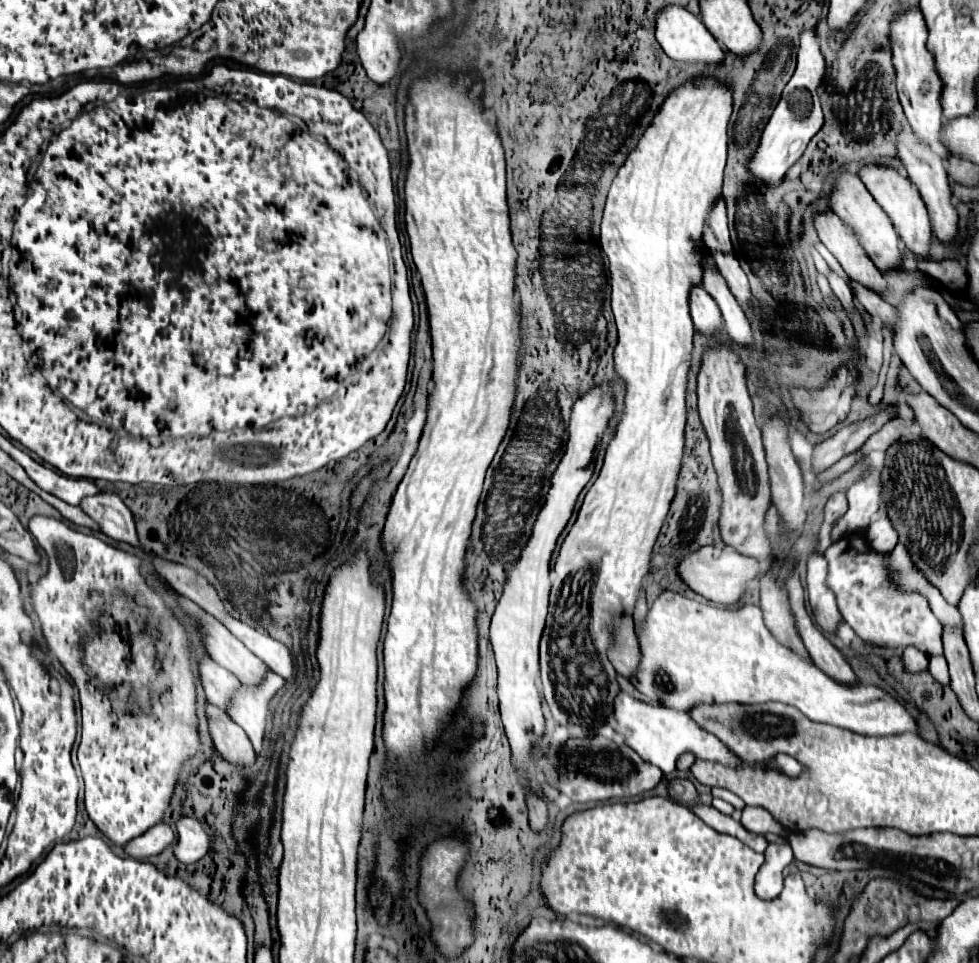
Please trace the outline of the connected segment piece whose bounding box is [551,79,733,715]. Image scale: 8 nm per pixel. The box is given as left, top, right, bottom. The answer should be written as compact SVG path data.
M699 79L697 83L687 83L685 87L675 89L663 103L661 111L655 115L653 123L647 127L645 135L641 137L639 145L635 151L631 151L631 155L627 157L625 165L619 169L611 189L609 189L609 197L607 197L607 205L605 205L605 213L603 213L603 221L601 221L601 233L599 233L599 243L603 253L609 259L609 271L611 271L611 307L613 307L613 315L617 321L617 329L619 329L619 343L615 347L615 373L623 379L625 383L625 401L623 401L623 413L619 417L619 423L615 427L615 433L609 441L609 447L605 451L605 461L603 467L599 471L597 481L591 485L591 489L587 491L583 505L579 509L577 521L571 527L569 535L565 537L557 561L555 561L555 569L553 569L553 587L551 593L559 593L563 591L563 587L569 587L571 581L579 579L583 583L583 587L589 587L589 635L591 641L595 645L595 649L599 649L599 661L603 665L603 671L607 673L607 693L603 695L603 705L607 711L607 715L611 715L613 711L613 701L619 695L619 683L617 683L617 671L611 665L609 657L607 657L607 649L611 649L615 645L615 621L621 615L633 615L635 611L635 603L645 587L645 579L649 575L649 563L651 563L651 553L653 553L653 545L657 541L657 535L665 523L665 517L669 513L669 505L675 497L675 485L677 485L677 477L681 471L681 461L683 461L683 453L685 453L685 427L687 427L687 379L691 373L691 353L693 353L693 337L695 337L695 327L693 327L693 319L689 313L689 295L693 287L701 287L703 285L703 257L705 257L705 243L703 243L703 231L707 225L707 219L711 215L711 209L715 207L717 199L721 197L721 185L723 185L723 169L725 169L725 159L727 159L727 123L733 111L733 103L731 103L731 87L729 85L721 85L715 79Z

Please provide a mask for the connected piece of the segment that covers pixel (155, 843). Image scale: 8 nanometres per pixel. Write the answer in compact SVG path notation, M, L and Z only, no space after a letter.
M159 823L155 827L151 827L149 831L145 831L141 837L131 839L125 845L125 851L131 857L151 857L151 855L159 855L163 849L167 849L169 845L173 845L177 841L177 833L169 823Z

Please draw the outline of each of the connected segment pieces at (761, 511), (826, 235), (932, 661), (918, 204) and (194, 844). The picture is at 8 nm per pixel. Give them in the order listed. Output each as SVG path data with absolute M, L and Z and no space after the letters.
M723 345L705 353L703 367L697 379L697 395L699 415L711 441L711 455L723 491L723 505L719 517L721 537L741 555L755 557L763 563L769 553L769 539L763 531L763 517L771 503L769 475L761 443L761 431L753 417L751 397L745 387L745 367L729 347Z
M823 213L815 217L815 229L823 245L833 253L833 257L841 263L845 273L863 287L881 293L887 287L887 281L875 269L871 259L865 255L857 239L849 233L849 229L841 223L835 213Z
M931 655L929 657L929 671L931 675L939 681L939 683L949 683L949 671L947 671L947 663L943 655Z
M869 165L861 171L861 181L865 183L867 191L875 197L875 201L883 207L883 211L889 215L889 219L895 225L899 237L903 239L907 249L915 255L915 259L927 261L929 249L931 249L931 225L929 225L925 203L919 195L919 191L913 187L913 183L907 179L907 175L903 171L893 169L893 167Z
M183 817L177 821L179 841L175 845L175 855L183 863L195 863L209 853L211 835L203 823L195 817Z

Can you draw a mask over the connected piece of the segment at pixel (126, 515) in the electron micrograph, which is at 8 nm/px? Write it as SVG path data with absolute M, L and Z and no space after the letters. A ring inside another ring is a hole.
M99 493L83 499L79 505L97 525L99 529L115 541L125 541L131 545L139 545L135 533L135 521L127 505L115 493Z

